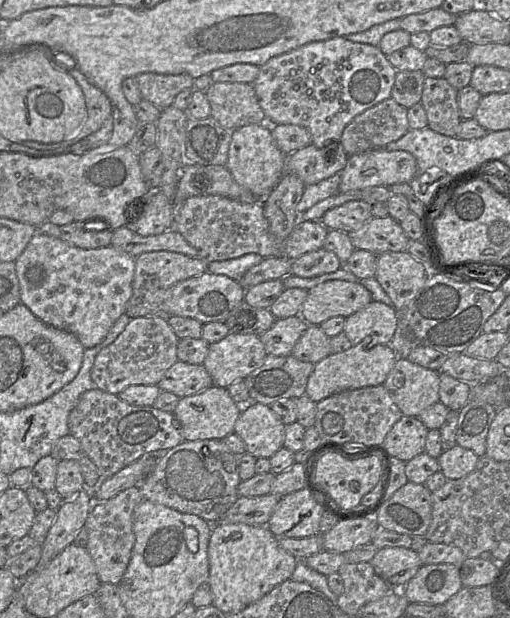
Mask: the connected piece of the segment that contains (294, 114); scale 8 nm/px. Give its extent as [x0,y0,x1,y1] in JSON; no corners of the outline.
[253,37,396,148]

